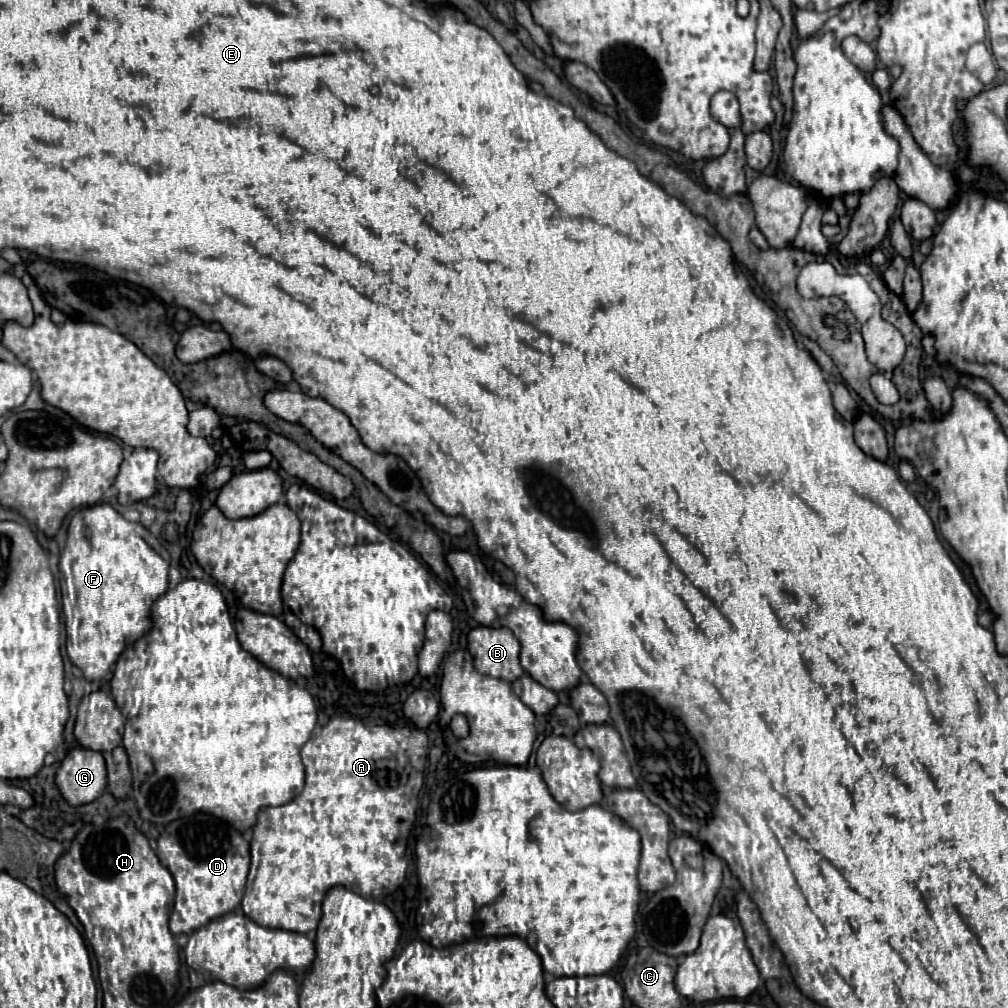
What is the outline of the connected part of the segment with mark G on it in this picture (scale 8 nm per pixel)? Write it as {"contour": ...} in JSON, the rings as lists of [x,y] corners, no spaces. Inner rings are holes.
{"contour":[[[76,747],[56,771],[56,785],[72,805],[86,805],[106,791],[106,763],[98,751]]]}

